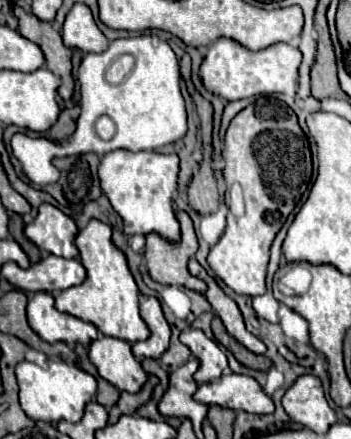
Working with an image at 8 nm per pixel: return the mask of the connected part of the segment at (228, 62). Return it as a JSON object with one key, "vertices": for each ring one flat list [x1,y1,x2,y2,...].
{"vertices":[[219,37,209,47,209,53,201,65,201,77,203,85,209,91,227,101,245,99,253,95,269,95,269,93,295,95,301,59,303,59,301,51,291,47,289,43,275,43,261,51,251,51,229,37]]}

